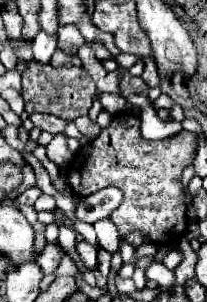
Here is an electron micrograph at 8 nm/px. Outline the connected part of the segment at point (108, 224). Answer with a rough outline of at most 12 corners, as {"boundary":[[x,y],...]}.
{"boundary":[[111,218],[95,222],[99,244],[119,252],[119,232]]}

